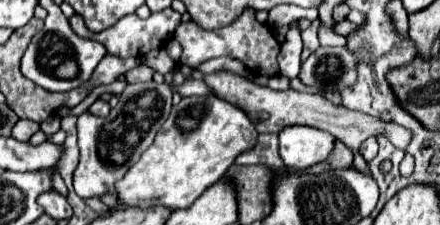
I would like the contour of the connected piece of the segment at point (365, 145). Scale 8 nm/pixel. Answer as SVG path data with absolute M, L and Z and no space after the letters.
M369 137L367 141L363 141L359 147L359 153L365 157L365 161L371 161L377 155L377 139Z

